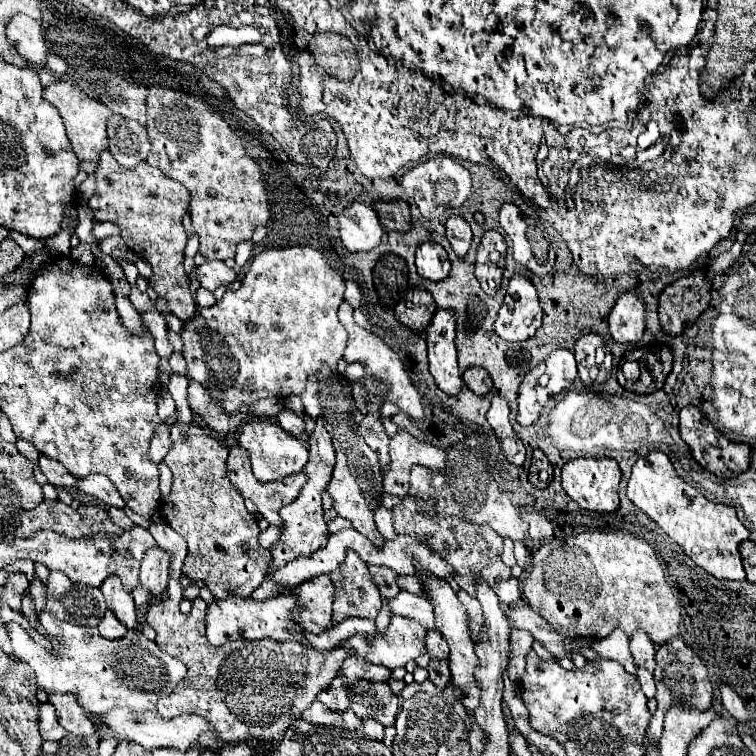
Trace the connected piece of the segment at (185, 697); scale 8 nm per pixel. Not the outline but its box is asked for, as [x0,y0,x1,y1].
[147,524,347,744]

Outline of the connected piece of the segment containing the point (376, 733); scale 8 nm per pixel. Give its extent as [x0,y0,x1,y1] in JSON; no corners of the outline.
[355,720,383,742]

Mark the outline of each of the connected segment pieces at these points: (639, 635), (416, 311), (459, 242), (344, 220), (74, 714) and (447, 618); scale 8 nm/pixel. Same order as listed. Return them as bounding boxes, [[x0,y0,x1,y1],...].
[[631,630,655,672],[395,286,437,332],[445,216,471,258],[339,202,383,252],[49,694,99,736],[419,574,481,712]]

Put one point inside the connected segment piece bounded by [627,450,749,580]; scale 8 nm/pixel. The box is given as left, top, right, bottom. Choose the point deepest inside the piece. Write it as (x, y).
(710, 533)

